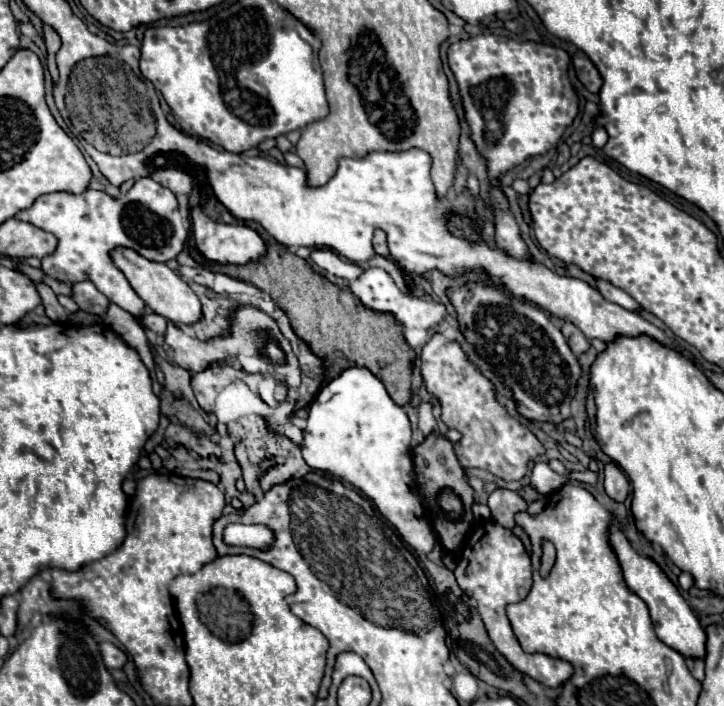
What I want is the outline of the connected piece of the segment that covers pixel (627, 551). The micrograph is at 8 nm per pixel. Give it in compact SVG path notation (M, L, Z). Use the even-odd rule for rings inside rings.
M610 528L610 542L612 548L620 560L620 566L624 570L624 578L626 584L630 586L630 590L634 590L650 608L650 616L654 622L654 630L656 636L670 648L674 648L676 652L680 652L684 658L704 658L706 656L706 632L700 626L698 618L694 616L692 608L688 606L688 602L678 594L676 586L666 578L666 574L660 570L660 566L656 562L652 562L650 558L642 558L638 556L628 538L616 528Z

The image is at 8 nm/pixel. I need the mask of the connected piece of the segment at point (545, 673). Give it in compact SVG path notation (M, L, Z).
M488 520L480 524L484 532L480 534L476 544L470 544L462 552L462 560L458 562L454 574L458 580L458 586L476 600L476 610L484 622L484 628L488 632L488 638L496 646L496 650L522 674L534 678L536 682L548 686L548 688L558 688L572 676L572 666L564 660L556 660L544 654L526 654L506 618L506 606L520 602L528 596L532 588L532 570L530 570L530 556L524 550L522 542L512 534L512 530L506 530L504 526L496 524L494 520Z

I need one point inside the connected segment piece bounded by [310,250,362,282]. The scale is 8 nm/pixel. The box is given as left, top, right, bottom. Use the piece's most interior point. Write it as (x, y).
(327, 260)

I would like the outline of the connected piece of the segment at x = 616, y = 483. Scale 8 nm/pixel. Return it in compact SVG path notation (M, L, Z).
M606 464L604 466L604 490L606 494L616 500L616 502L624 502L628 492L630 492L630 484L628 478L624 476L624 472L620 472L620 468L616 468L616 464Z

